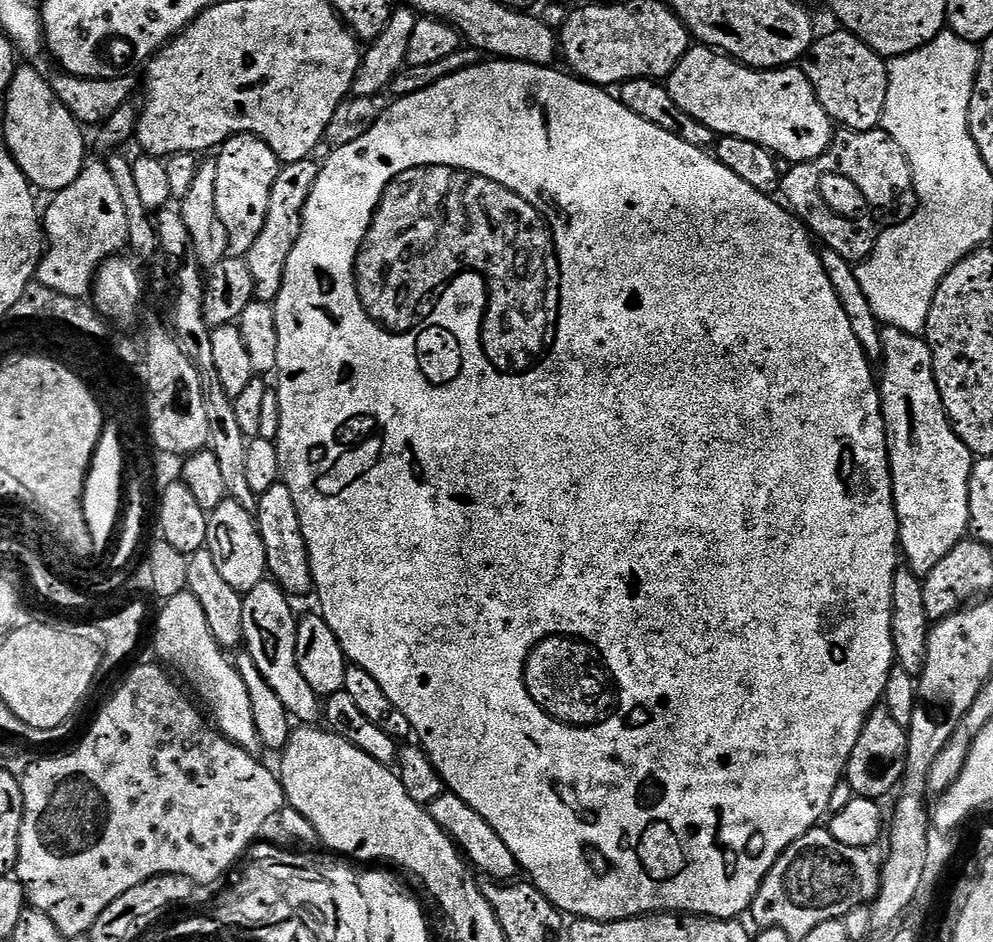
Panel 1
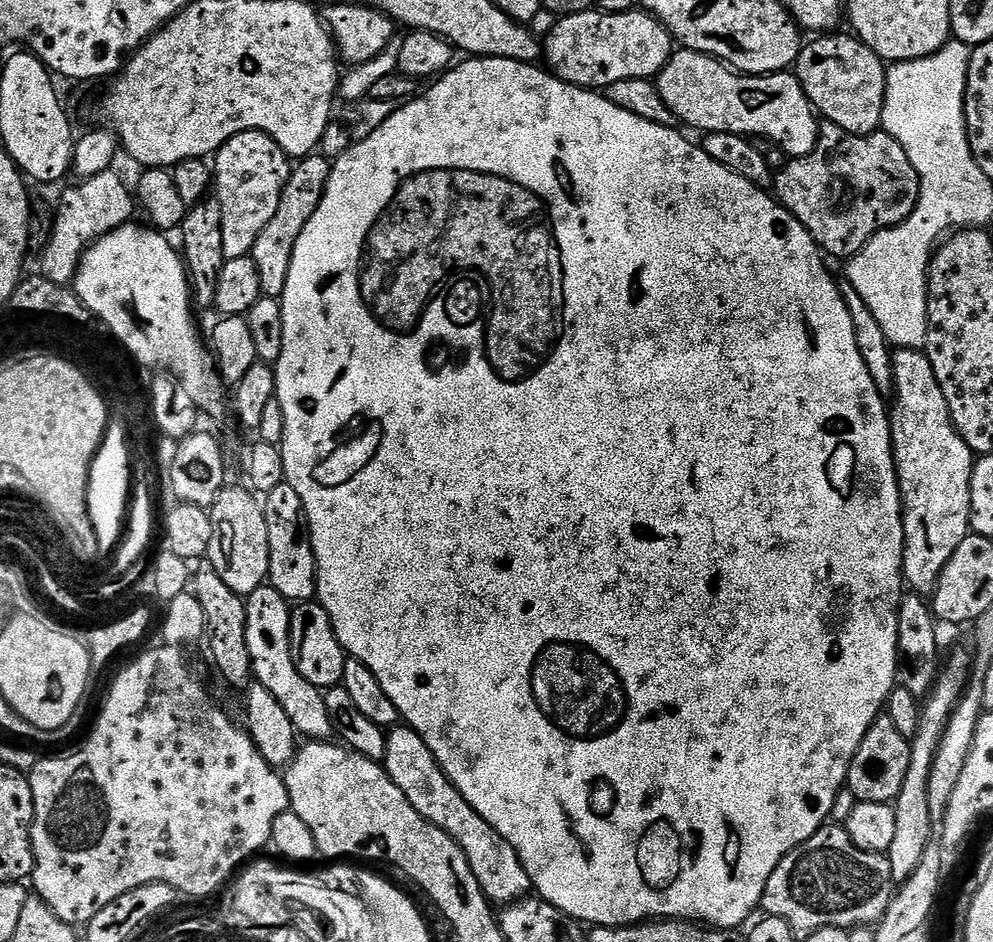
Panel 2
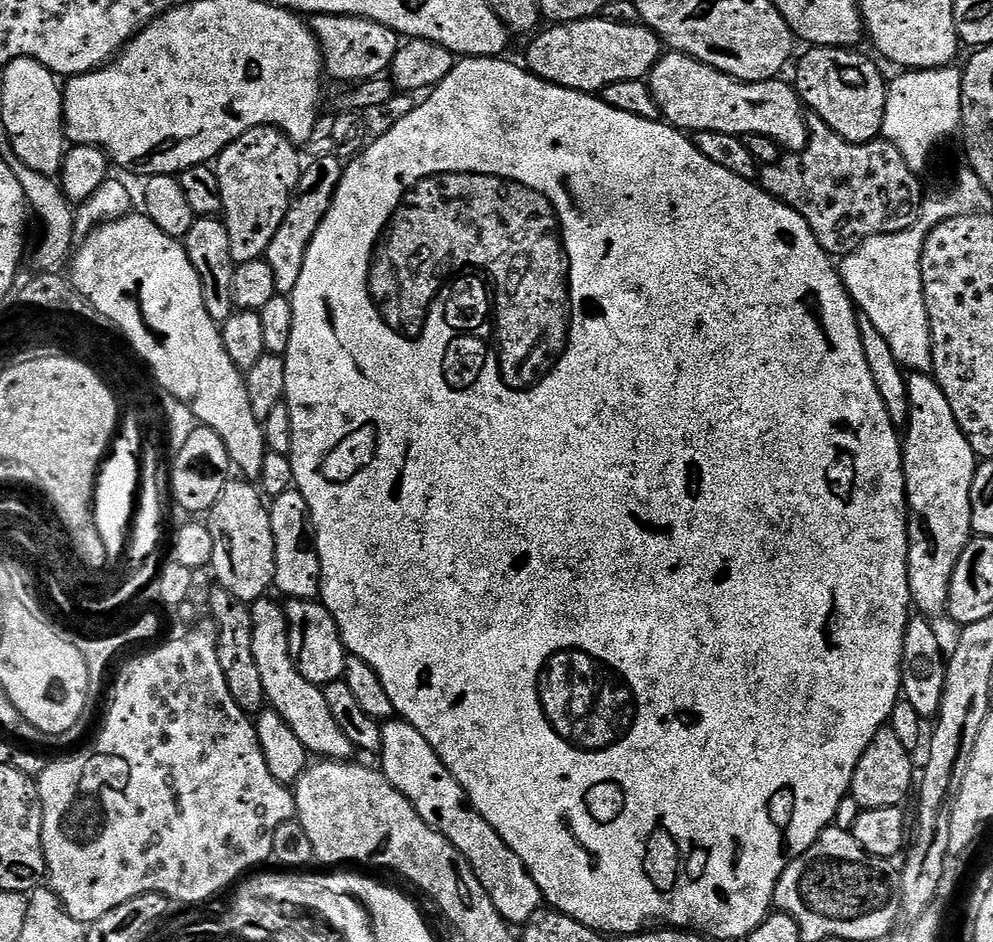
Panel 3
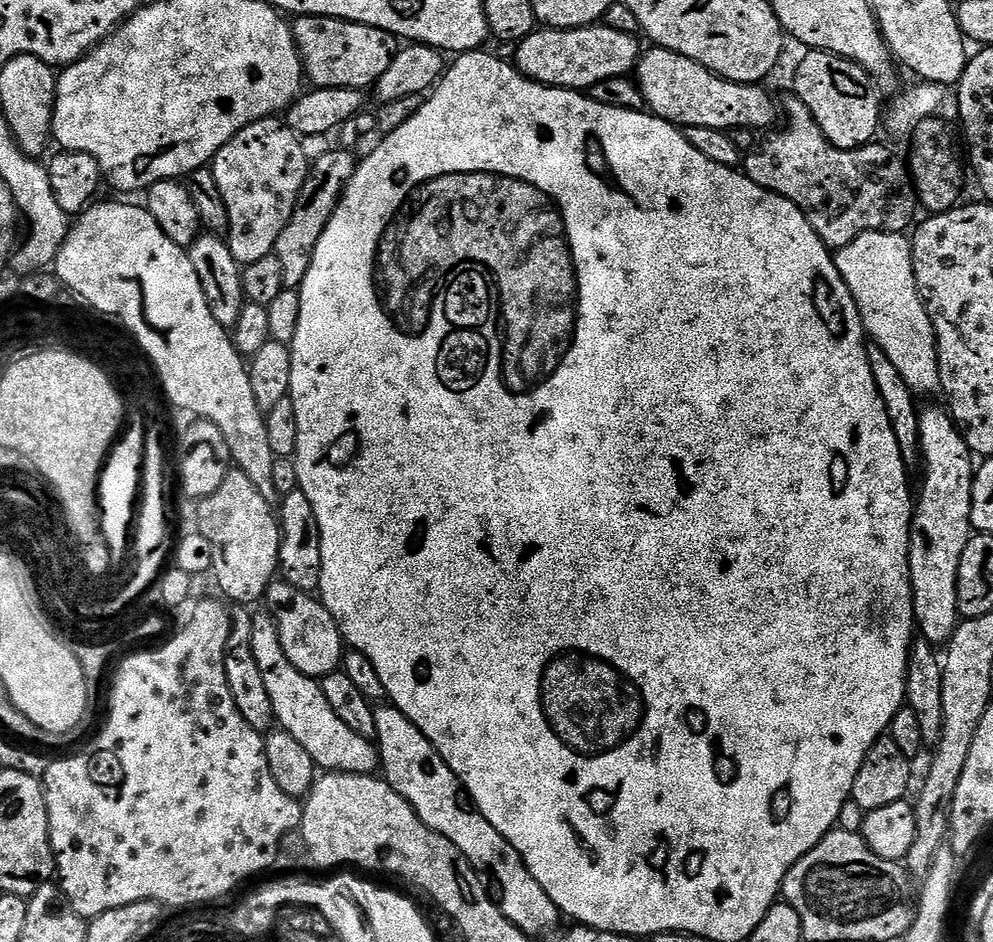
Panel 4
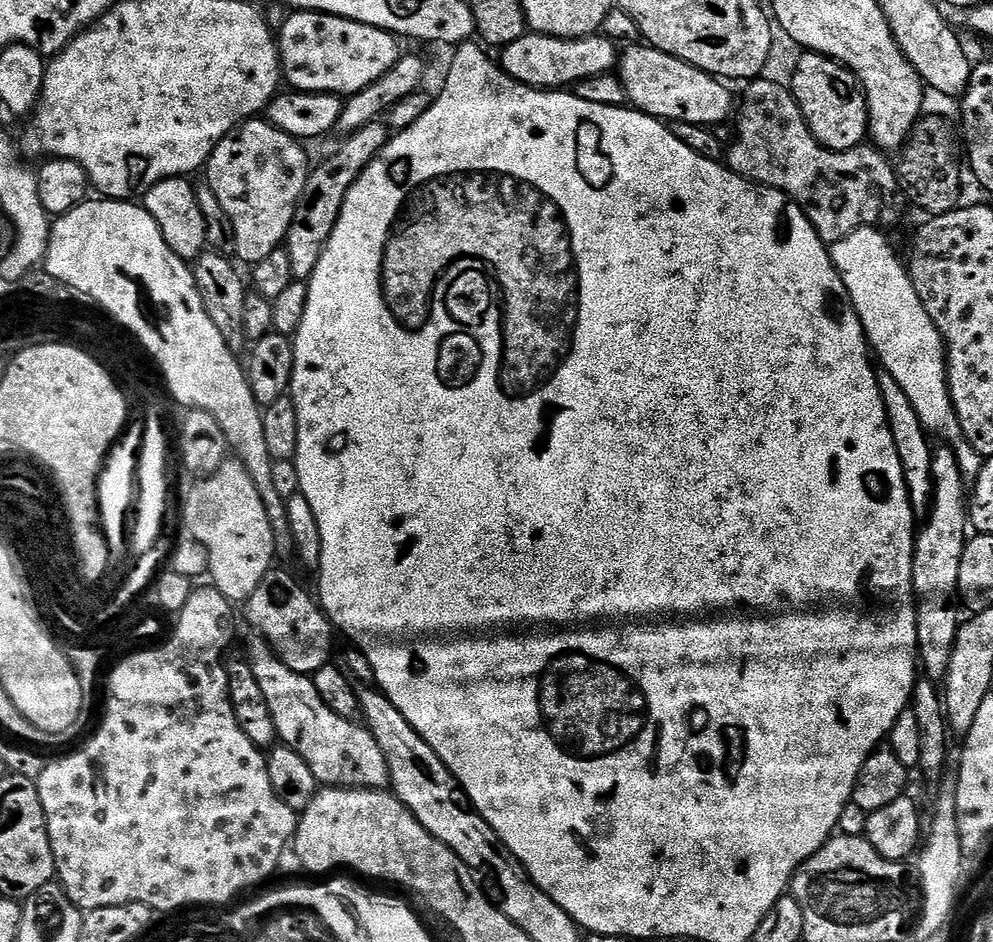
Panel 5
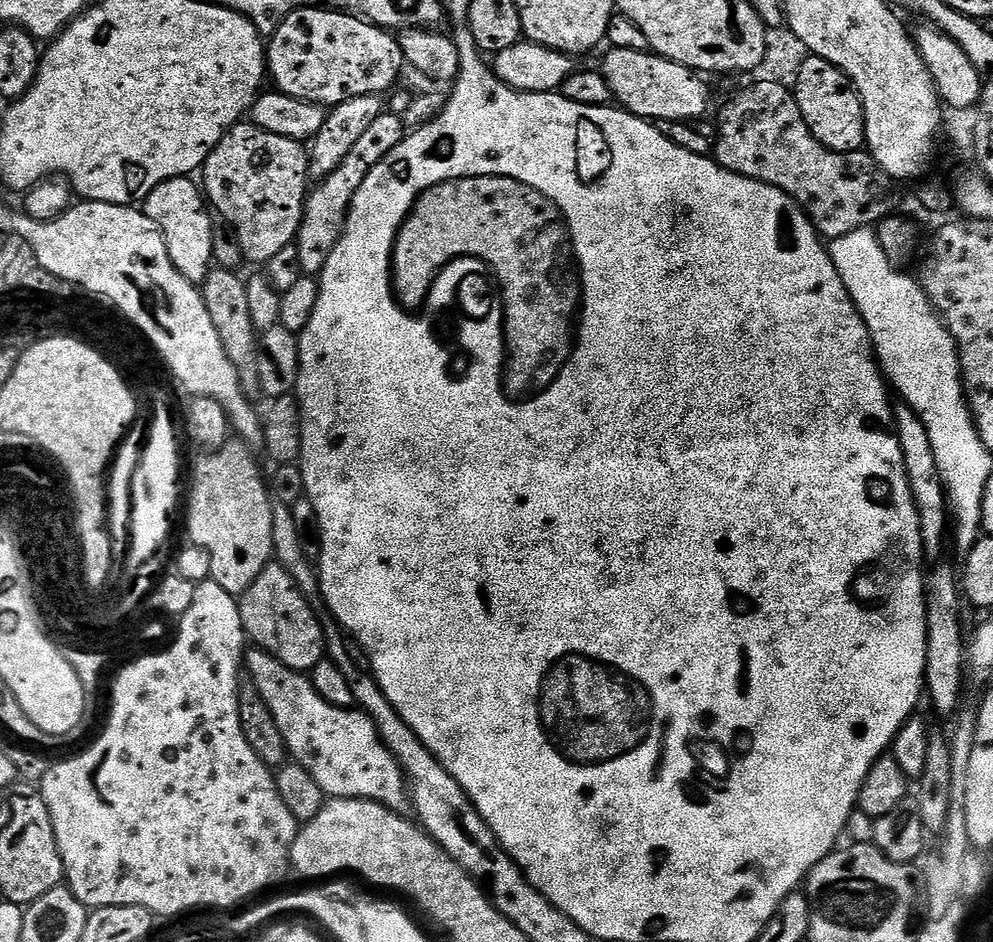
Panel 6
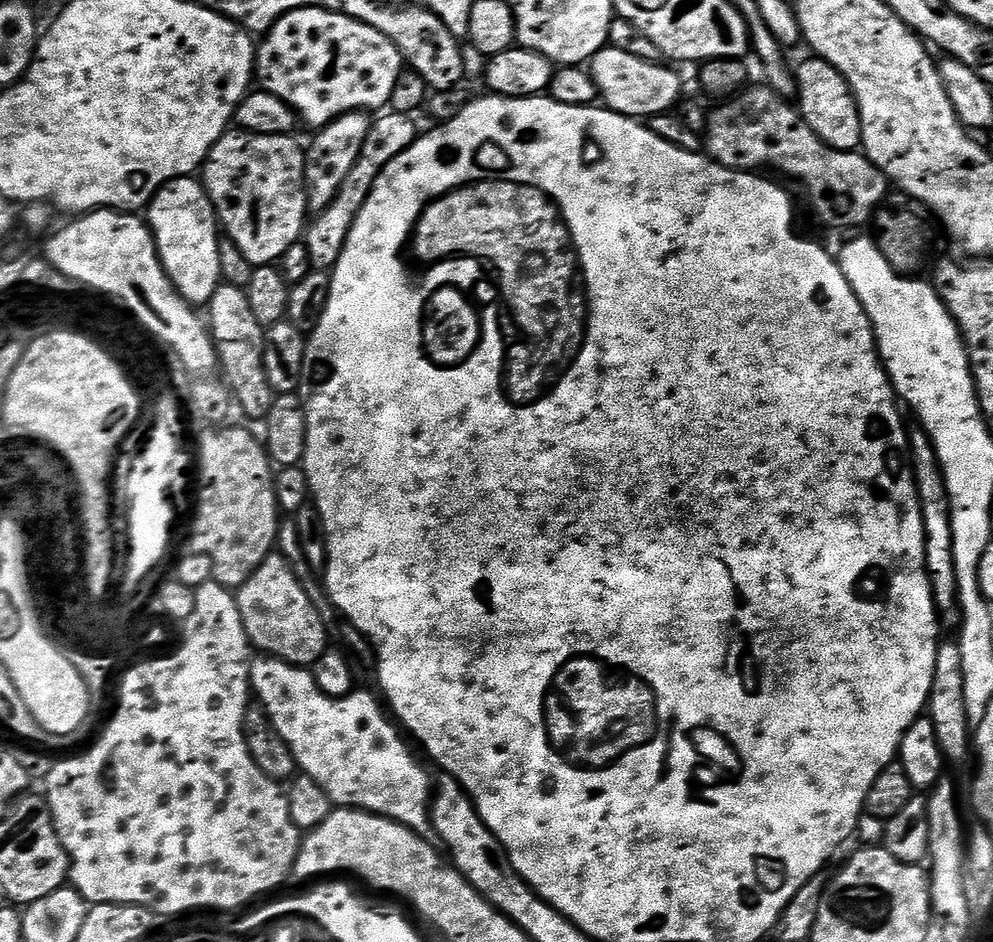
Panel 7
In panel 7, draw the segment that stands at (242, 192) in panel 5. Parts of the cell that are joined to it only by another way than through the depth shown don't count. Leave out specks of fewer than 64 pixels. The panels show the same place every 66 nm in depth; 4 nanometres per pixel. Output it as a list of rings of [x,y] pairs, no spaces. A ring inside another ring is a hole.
[[[229,130],[204,160],[202,183],[216,211],[219,227],[226,233],[227,239],[232,240],[242,254],[246,254],[248,261],[257,266],[275,265],[280,256],[298,243],[306,232],[310,213],[304,193],[305,149],[292,139],[296,138],[291,135],[263,136],[257,132]]]

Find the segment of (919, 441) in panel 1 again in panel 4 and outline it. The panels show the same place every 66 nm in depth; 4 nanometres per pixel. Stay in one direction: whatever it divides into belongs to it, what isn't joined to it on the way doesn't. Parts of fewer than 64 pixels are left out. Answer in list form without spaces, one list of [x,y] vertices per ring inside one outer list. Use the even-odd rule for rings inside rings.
[[[943,407],[923,409],[920,412],[920,454],[924,468],[924,485],[918,488],[918,499],[912,513],[912,541],[910,542],[910,578],[912,579],[912,607],[918,632],[933,646],[947,645],[958,625],[958,566],[962,550],[974,535],[972,527],[972,478],[974,453],[964,441],[964,433]]]

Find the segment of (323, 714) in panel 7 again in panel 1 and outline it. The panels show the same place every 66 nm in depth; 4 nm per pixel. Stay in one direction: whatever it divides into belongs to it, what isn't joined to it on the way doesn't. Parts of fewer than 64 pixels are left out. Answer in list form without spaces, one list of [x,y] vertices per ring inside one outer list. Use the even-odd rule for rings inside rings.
[[[265,578],[244,596],[244,641],[252,655],[251,663],[270,682],[270,688],[282,698],[282,704],[293,721],[312,726],[321,719],[322,698],[312,689],[300,669],[296,653],[297,613],[292,613],[293,601],[279,583]]]

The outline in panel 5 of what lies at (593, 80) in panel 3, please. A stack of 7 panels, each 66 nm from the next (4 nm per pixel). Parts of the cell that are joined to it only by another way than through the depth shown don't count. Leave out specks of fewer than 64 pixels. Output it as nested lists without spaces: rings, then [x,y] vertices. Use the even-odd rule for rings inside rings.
[[[529,31],[522,38],[518,38],[518,42],[507,44],[499,56],[498,64],[503,75],[531,88],[564,90],[586,78],[609,75],[618,64],[618,44],[603,34],[567,40]]]

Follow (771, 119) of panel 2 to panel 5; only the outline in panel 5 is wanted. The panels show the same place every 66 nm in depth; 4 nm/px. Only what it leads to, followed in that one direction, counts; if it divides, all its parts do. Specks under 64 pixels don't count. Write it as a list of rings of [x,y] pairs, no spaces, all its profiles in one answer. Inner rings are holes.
[[[640,42],[637,43],[635,46],[628,46],[628,48],[619,53],[618,56],[618,75],[620,77],[620,81],[622,82],[622,86],[626,90],[626,94],[628,95],[628,104],[631,105],[633,109],[637,112],[644,112],[648,116],[654,116],[658,120],[663,120],[665,122],[675,122],[677,124],[688,123],[688,124],[696,124],[696,125],[703,125],[703,126],[715,126],[714,124],[720,124],[723,122],[724,119],[727,118],[728,115],[733,115],[734,106],[732,110],[732,92],[727,83],[725,81],[712,76],[708,72],[703,72],[702,70],[698,70],[694,66],[690,66],[686,62],[682,62],[678,58],[674,58],[670,54],[666,54],[662,50],[658,50],[657,48],[653,48],[649,46],[647,43]]]

